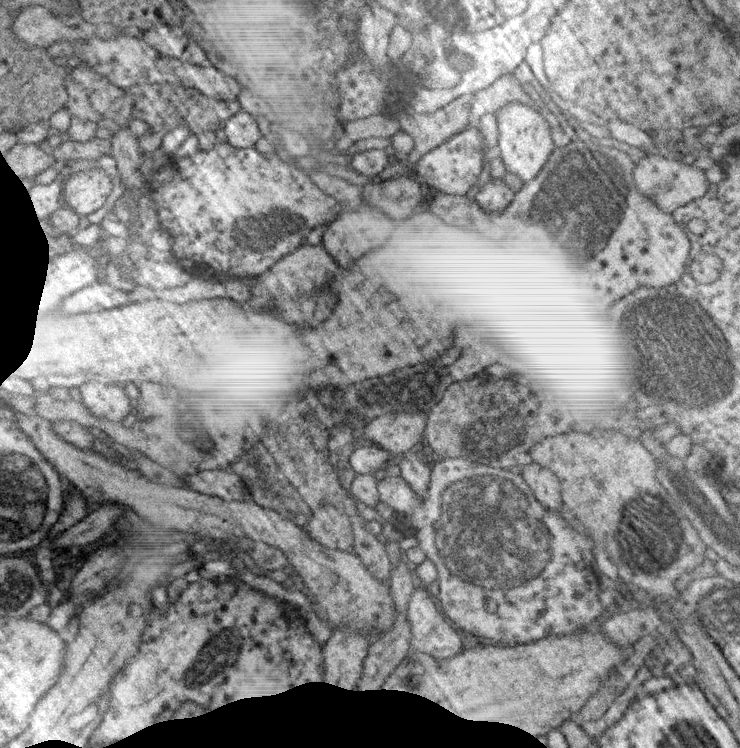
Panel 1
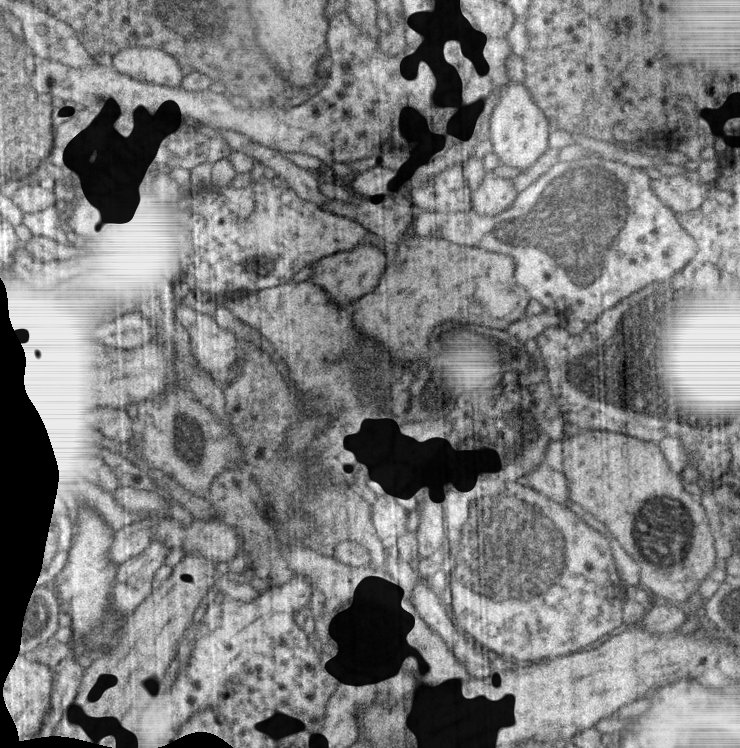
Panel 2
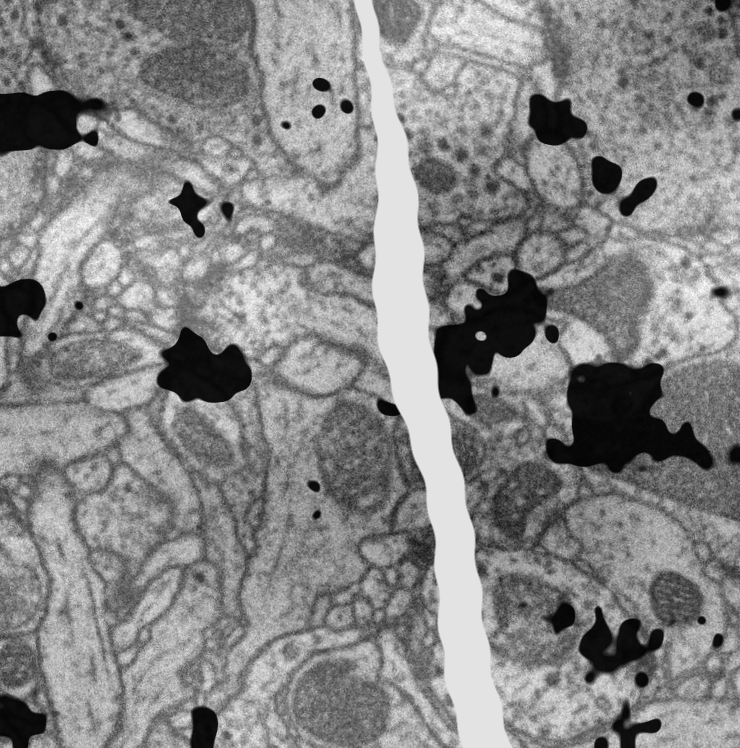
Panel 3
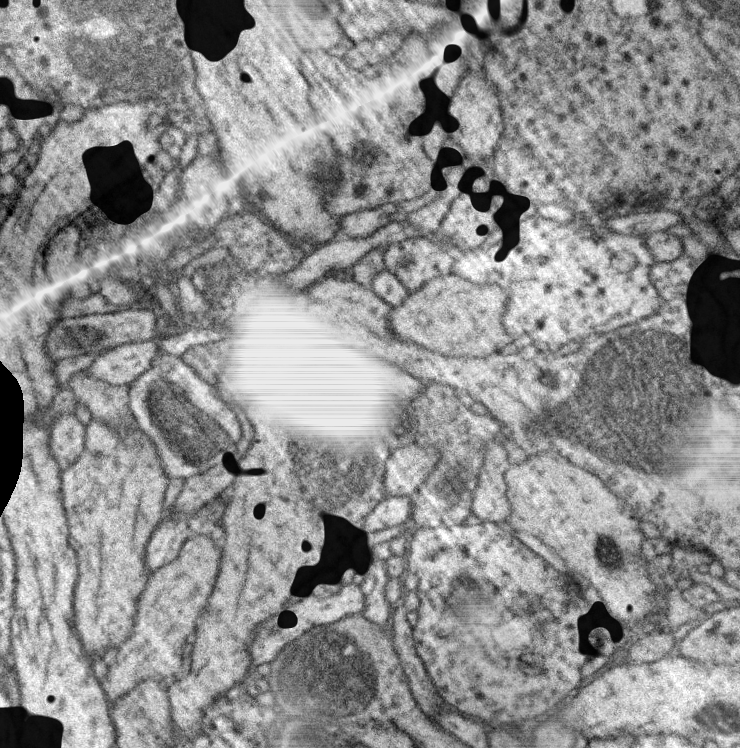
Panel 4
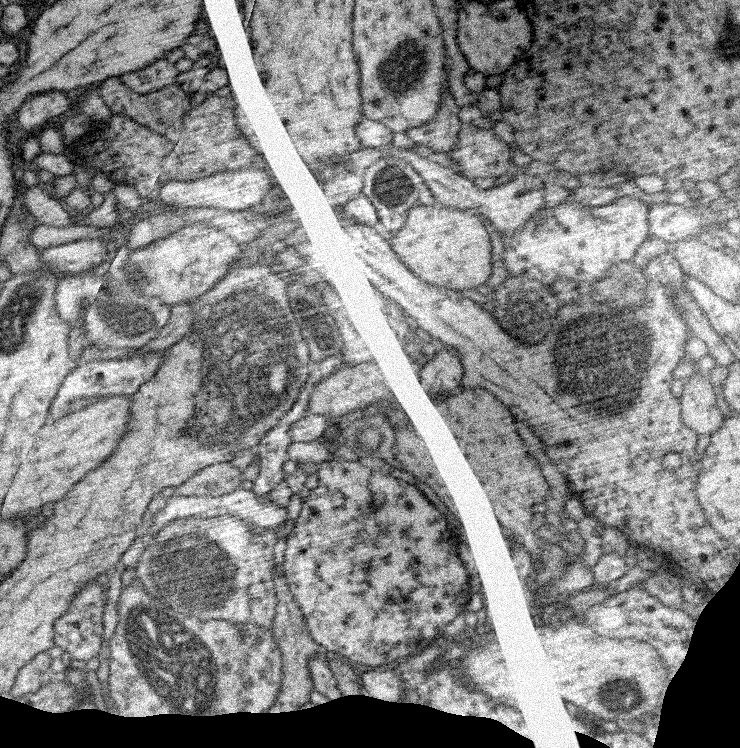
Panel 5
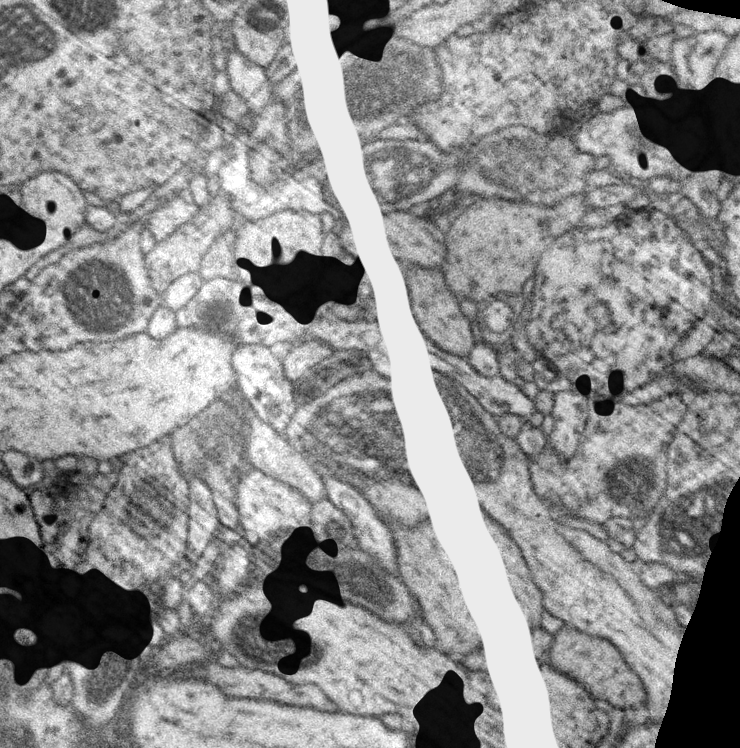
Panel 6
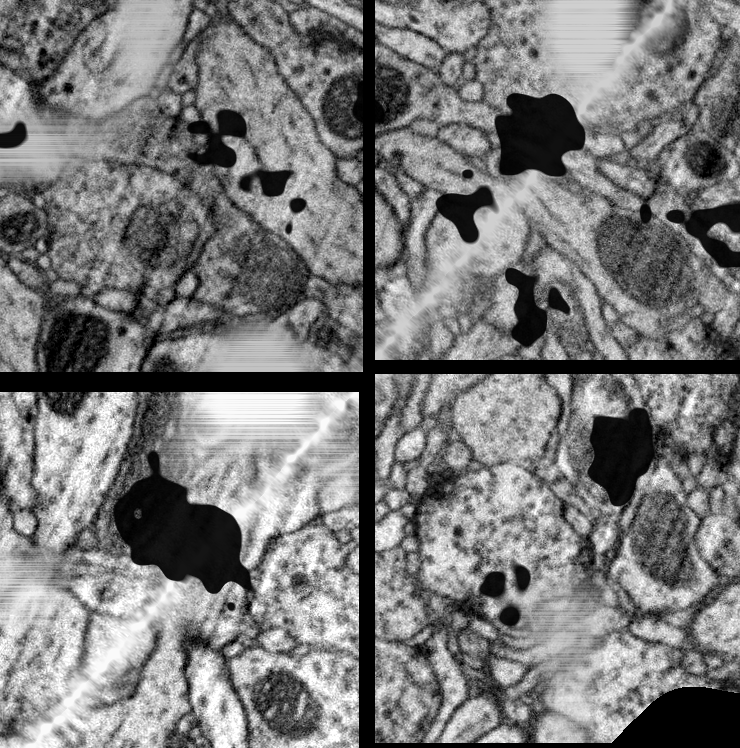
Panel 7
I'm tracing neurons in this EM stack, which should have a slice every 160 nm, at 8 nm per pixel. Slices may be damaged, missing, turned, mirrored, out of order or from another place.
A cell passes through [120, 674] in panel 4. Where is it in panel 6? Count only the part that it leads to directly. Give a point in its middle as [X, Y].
[455, 603]

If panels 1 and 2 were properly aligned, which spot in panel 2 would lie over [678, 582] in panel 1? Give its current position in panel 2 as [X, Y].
[688, 587]

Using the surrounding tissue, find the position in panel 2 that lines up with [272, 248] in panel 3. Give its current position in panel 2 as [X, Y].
[276, 181]

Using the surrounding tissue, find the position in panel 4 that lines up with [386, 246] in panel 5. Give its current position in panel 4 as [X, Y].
[416, 327]

